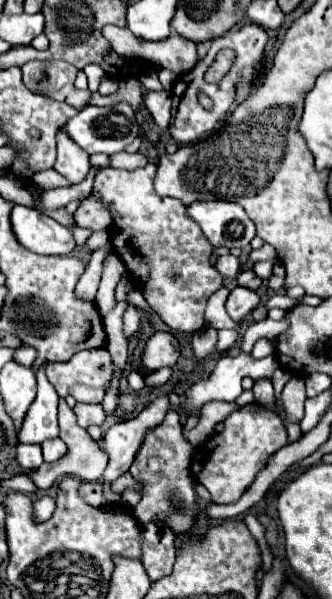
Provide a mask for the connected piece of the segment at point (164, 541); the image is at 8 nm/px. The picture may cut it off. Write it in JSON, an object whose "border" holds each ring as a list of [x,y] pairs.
{"border":[[[144,524],[142,536],[144,536],[142,564],[146,568],[148,578],[152,582],[156,582],[156,580],[172,574],[172,566],[174,566],[174,558],[176,558],[174,532],[168,526]]]}

